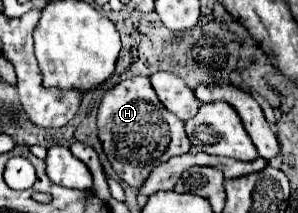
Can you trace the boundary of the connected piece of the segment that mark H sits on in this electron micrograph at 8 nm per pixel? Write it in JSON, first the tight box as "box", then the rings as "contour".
{"box":[98,76,192,188],"contour":[[[146,76],[124,80],[104,94],[98,108],[98,138],[114,172],[132,188],[140,188],[156,164],[186,154],[192,146],[184,132],[184,122],[160,104]]]}

